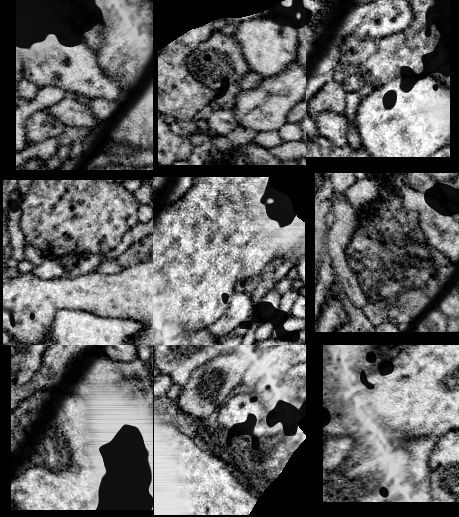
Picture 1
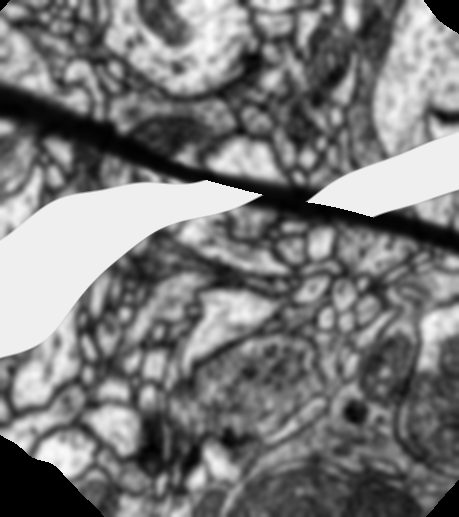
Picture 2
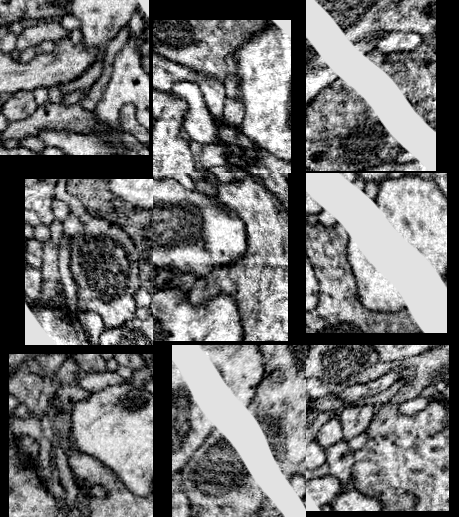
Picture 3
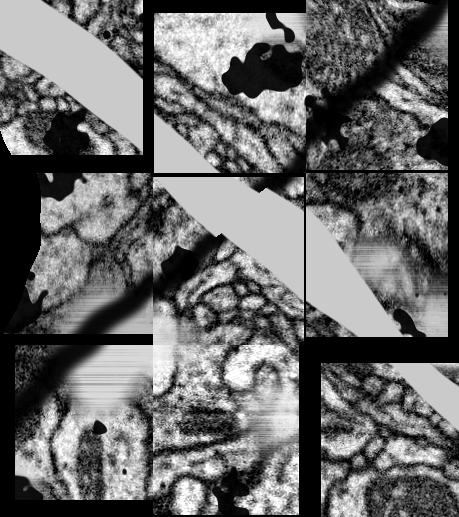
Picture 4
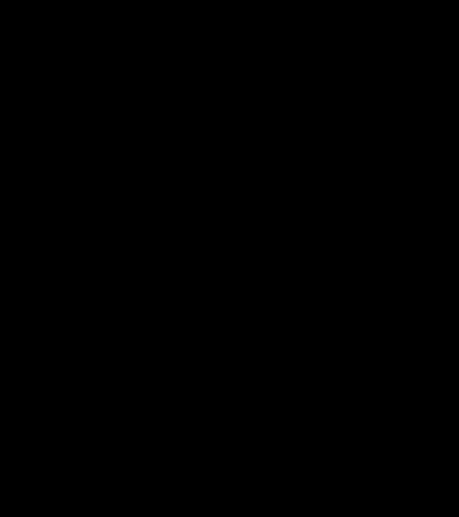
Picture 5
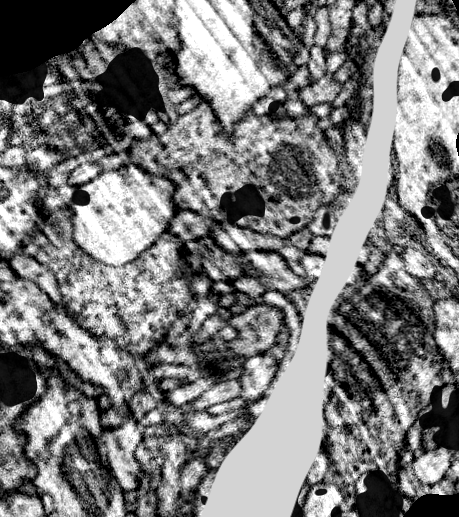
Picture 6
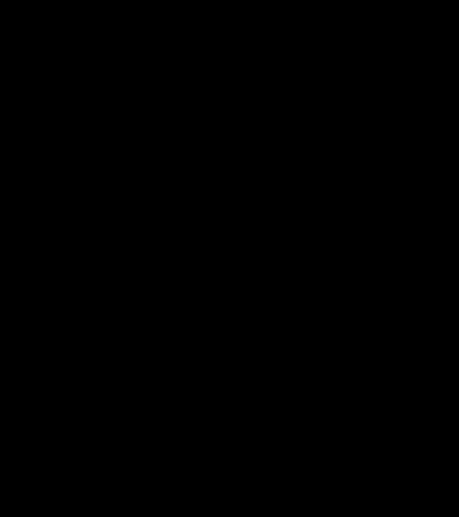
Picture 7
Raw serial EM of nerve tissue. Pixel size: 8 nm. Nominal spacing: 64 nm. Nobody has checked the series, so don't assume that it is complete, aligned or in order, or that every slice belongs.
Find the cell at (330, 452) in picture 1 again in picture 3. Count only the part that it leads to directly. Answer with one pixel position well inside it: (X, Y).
(29, 283)

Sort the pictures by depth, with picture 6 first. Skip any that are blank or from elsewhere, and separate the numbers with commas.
6, 4, 3, 2, 1

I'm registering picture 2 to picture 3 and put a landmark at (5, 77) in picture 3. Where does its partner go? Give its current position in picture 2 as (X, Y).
(117, 367)

